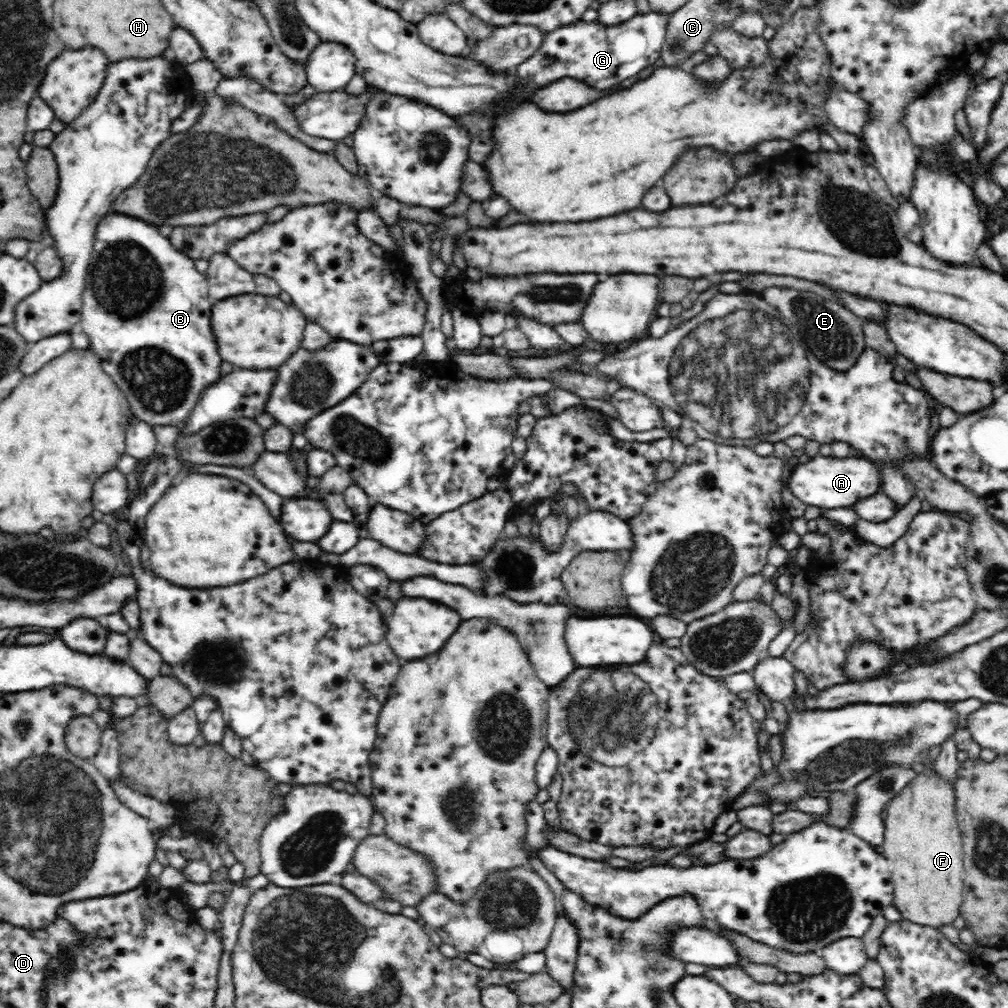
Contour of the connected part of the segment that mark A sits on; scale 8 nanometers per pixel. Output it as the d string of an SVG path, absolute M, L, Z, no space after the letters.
M854 454L840 460L833 456L824 457L817 455L806 464L798 464L790 470L790 476L783 478L782 488L788 487L794 497L802 500L807 505L822 508L851 507L860 498L867 498L881 490L881 472L870 459Z

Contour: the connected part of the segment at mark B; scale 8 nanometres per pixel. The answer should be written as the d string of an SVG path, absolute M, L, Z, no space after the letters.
M112 210L108 214L104 214L99 226L96 226L95 241L93 242L92 254L90 254L87 276L86 288L82 295L83 305L81 306L80 322L82 330L89 336L89 348L92 348L104 360L102 362L104 372L110 374L112 380L118 384L118 388L126 394L126 398L130 402L130 408L132 408L132 414L138 420L146 422L152 427L180 426L190 417L206 387L218 382L218 379L222 376L220 354L216 354L216 342L212 342L212 334L208 334L208 310L212 310L210 308L212 304L208 300L209 282L207 276L196 269L193 259L186 254L180 254L173 244L168 242L168 238L164 238L158 230L158 226Z

